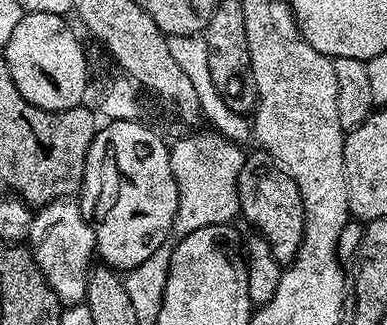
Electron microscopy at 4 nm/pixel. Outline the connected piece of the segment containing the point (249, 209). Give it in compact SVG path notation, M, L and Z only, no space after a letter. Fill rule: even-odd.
M265 151L245 154L238 176L238 207L241 216L251 225L257 236L268 239L272 253L283 267L294 260L300 251L302 236L306 230L306 216L302 196L296 183L275 163Z

